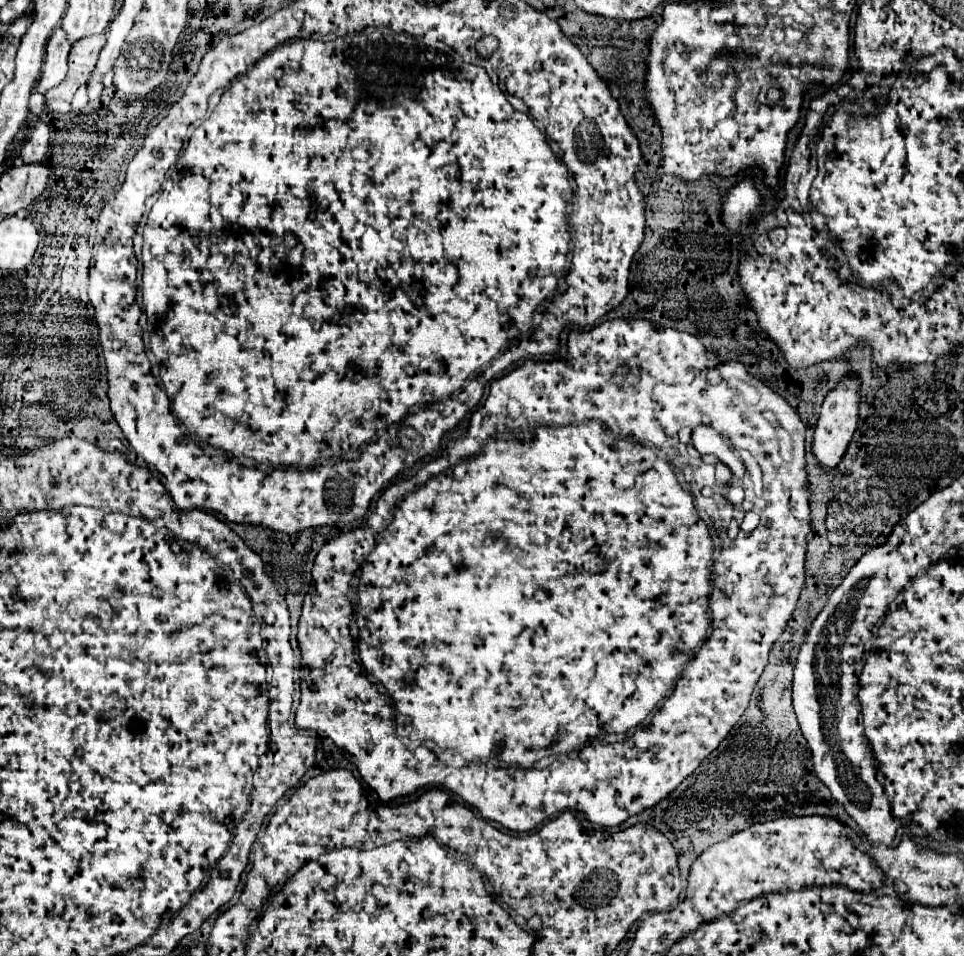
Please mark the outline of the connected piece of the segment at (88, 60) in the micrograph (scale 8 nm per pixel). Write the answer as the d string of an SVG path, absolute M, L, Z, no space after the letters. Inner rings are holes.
M91 35L73 43L69 53L69 73L63 79L63 83L53 87L53 91L45 93L45 103L51 99L71 101L75 91L87 83L87 77L91 75L103 45L105 45L105 35Z

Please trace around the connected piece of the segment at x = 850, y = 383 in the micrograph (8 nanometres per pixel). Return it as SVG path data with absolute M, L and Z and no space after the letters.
M845 377L837 389L833 389L823 405L821 405L821 411L819 411L819 423L815 427L815 441L813 441L813 455L819 463L819 467L823 471L829 471L829 469L835 469L837 463L841 463L845 451L847 451L847 445L855 433L855 427L857 427L857 401L859 401L859 383L857 379L853 377Z

